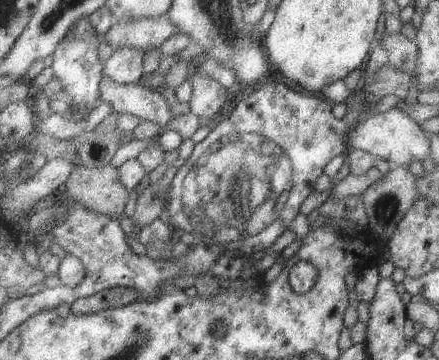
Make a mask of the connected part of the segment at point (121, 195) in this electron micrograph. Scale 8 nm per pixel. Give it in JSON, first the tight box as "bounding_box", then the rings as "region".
{"bounding_box":[65,163,129,219],"region":[[[111,163],[105,167],[96,165],[90,167],[76,166],[65,184],[65,190],[69,197],[79,201],[85,207],[118,219],[124,216],[124,210],[126,210],[126,204],[128,204],[129,190],[122,182],[119,168]]]}

